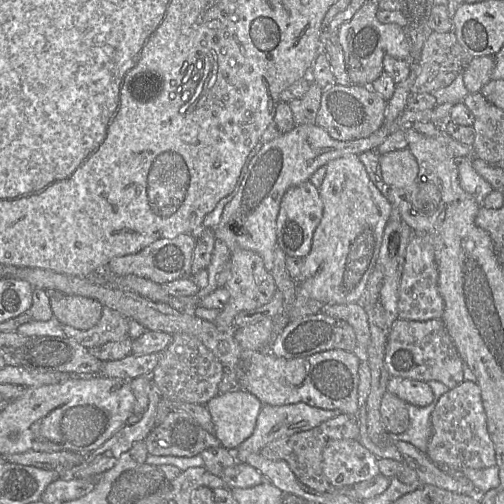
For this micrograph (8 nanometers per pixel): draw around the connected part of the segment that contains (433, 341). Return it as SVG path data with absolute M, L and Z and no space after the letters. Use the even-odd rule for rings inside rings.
M441 318L427 321L397 319L388 335L384 363L392 377L424 382L435 380L449 389L464 381L464 362Z

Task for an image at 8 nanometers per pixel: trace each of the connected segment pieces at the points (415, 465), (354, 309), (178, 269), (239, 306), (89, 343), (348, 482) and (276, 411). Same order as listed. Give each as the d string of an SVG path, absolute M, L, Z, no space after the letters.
M396 441L395 444L403 455L402 463L416 471L422 485L434 485L455 493L478 496L475 486L463 475L454 477L442 471L424 452L409 442Z
M361 303L324 305L321 313L347 322L355 332L357 343L368 347L370 328L367 313Z
M180 234L174 238L162 238L151 243L137 253L111 259L106 270L113 276L134 275L165 284L177 279L190 277L191 264L197 238L194 234Z
M233 249L229 259L230 278L224 287L230 297L226 305L219 312L214 324L224 332L234 332L235 317L242 311L252 310L268 303L275 291L276 284L271 272L267 271L263 259L254 251L247 249Z
M103 306L100 320L92 328L79 330L62 325L62 329L66 338L86 348L93 348L128 337L129 319L118 311Z
M330 440L323 448L322 470L332 487L350 487L380 473L377 459L358 440Z
M303 402L281 406L262 405L252 434L230 451L236 462L245 462L248 455L260 453L271 441L310 430L339 414L339 410L321 409Z

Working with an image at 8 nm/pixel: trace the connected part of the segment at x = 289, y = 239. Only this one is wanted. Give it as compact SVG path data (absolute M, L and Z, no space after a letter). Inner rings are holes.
M310 180L288 189L282 197L276 219L277 246L288 256L305 257L311 250L314 231L323 215L323 203Z

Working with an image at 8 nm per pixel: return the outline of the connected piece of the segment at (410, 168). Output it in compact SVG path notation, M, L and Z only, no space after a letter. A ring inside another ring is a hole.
M408 148L380 156L380 165L383 180L389 188L407 188L418 177L417 160Z

